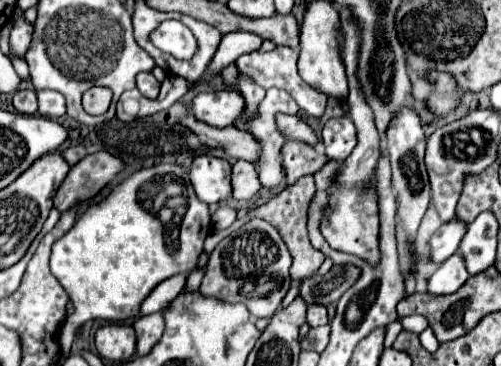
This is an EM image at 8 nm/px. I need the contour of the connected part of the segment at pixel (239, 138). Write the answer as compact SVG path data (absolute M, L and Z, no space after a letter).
M191 115L183 117L181 123L185 127L189 127L193 133L197 133L199 139L201 139L201 143L205 143L209 147L221 147L231 157L245 159L249 163L259 161L259 149L263 145L259 145L255 141L255 137L251 137L247 131L239 131L233 125L225 127L225 129L215 129L211 125L203 125L201 121L195 121Z

